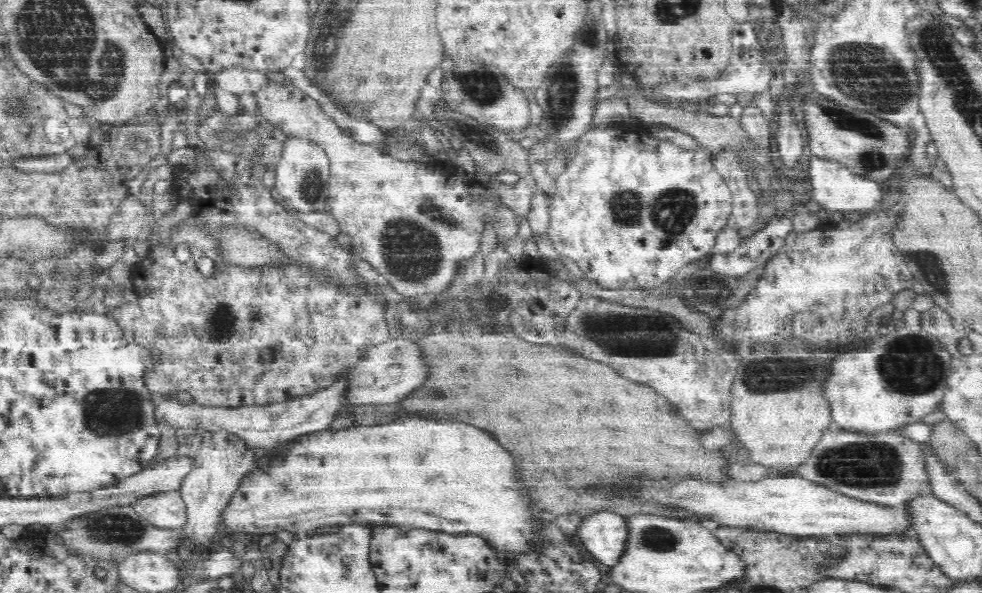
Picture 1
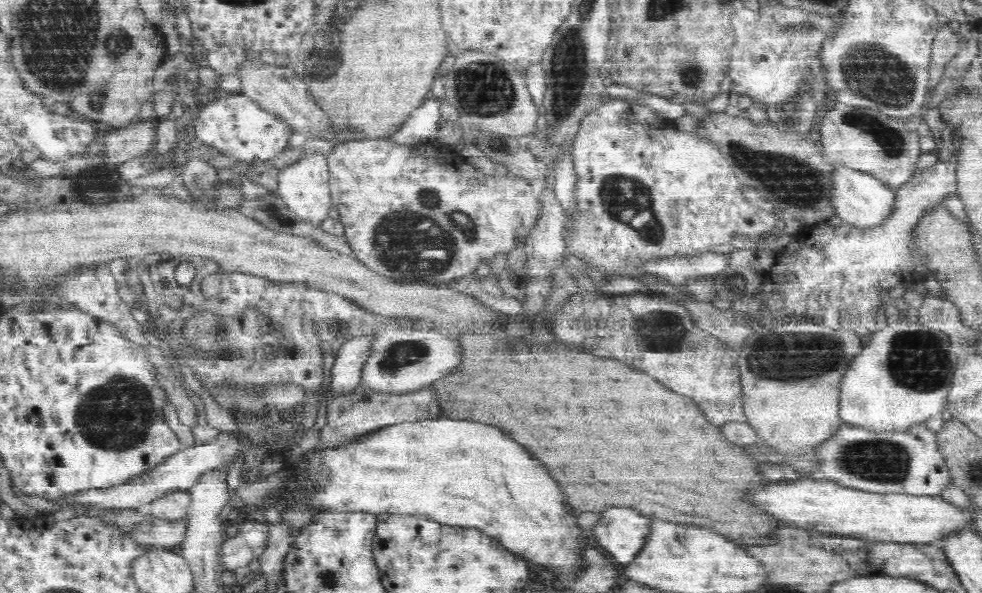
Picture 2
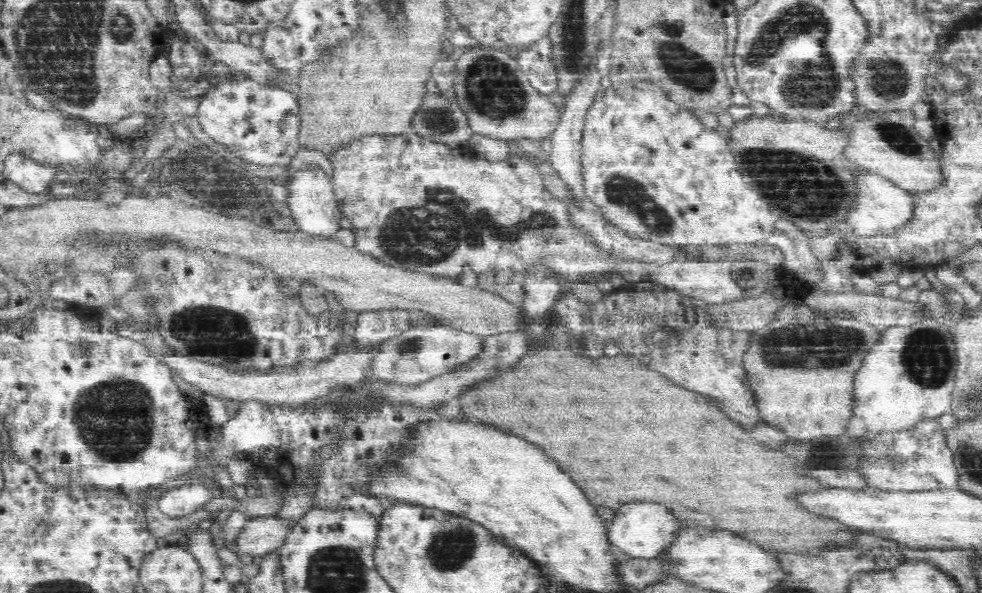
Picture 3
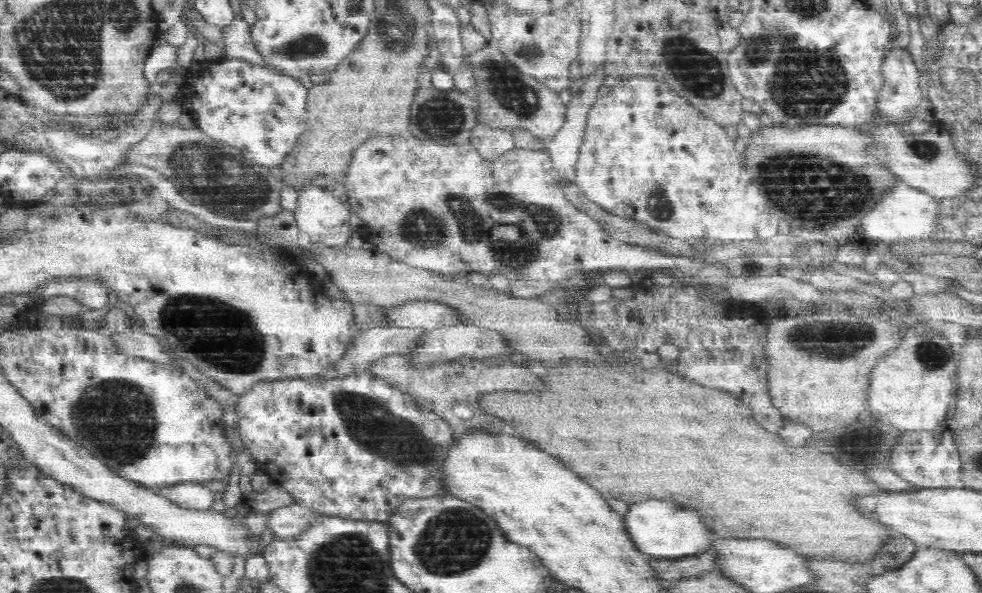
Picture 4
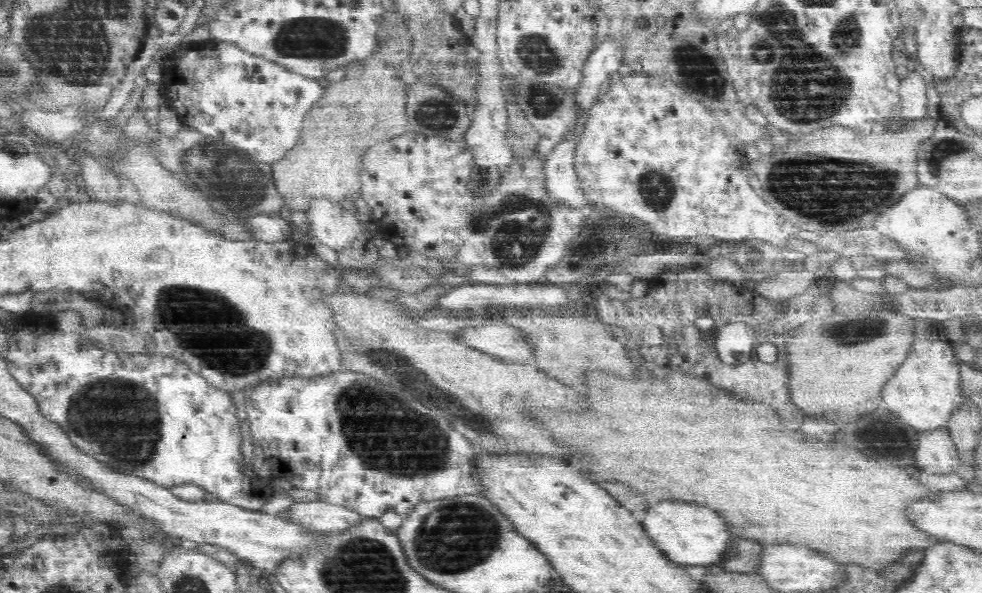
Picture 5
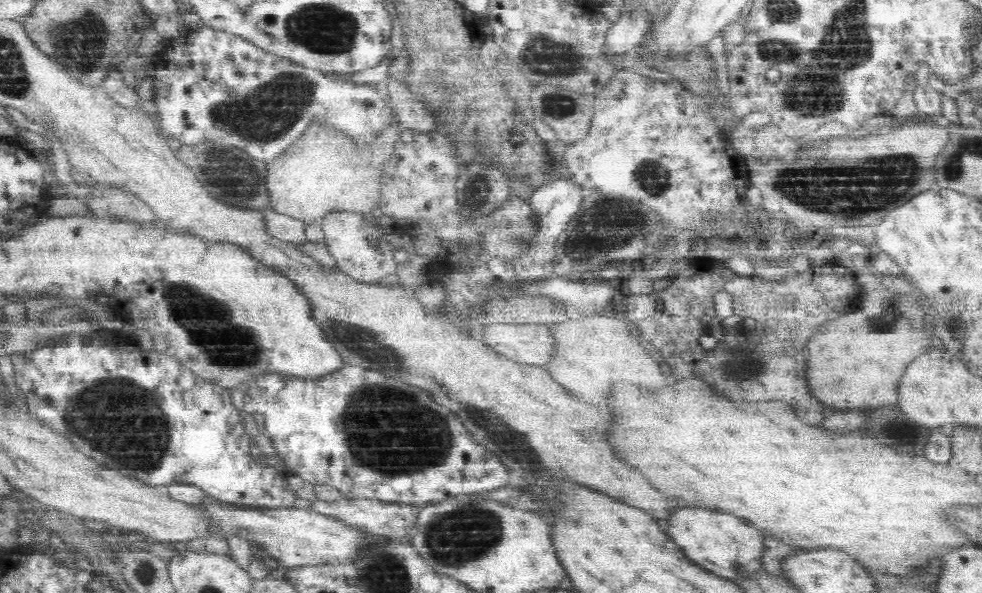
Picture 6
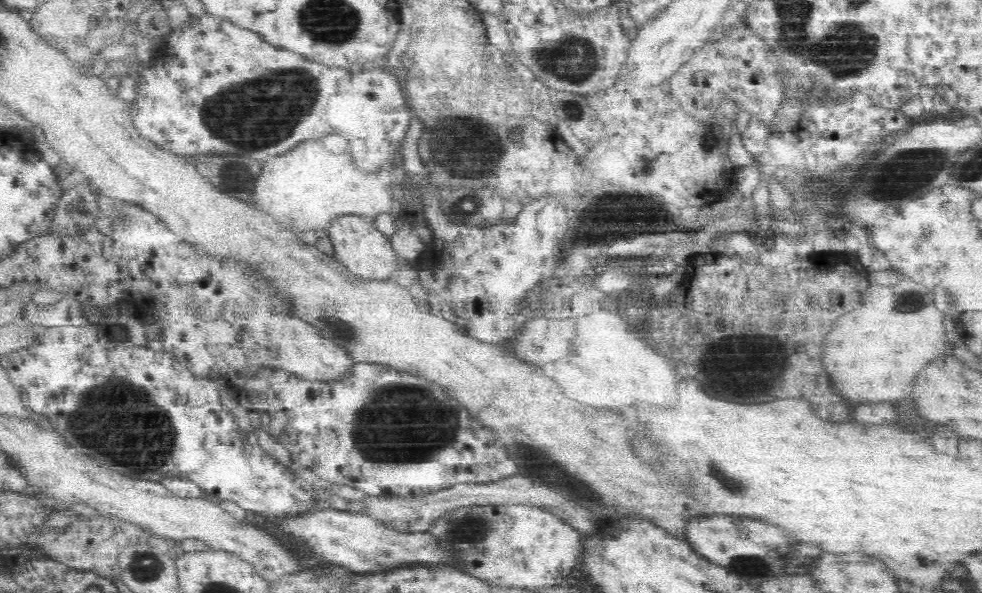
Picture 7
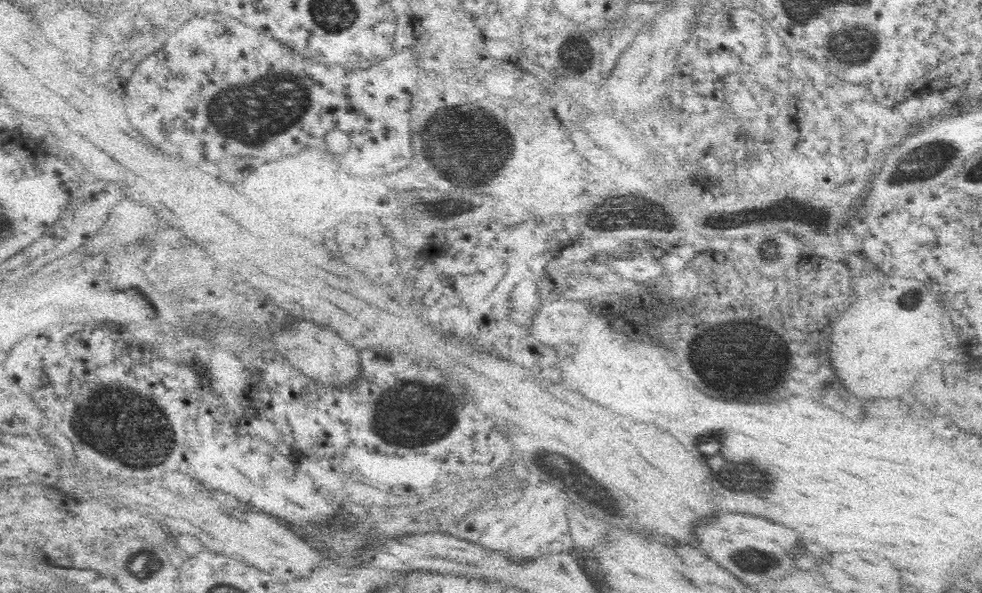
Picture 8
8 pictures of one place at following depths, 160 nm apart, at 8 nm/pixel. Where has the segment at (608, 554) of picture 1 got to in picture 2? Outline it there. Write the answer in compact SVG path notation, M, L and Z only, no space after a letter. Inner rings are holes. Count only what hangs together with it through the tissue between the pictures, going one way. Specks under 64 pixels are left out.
M608 508L593 528L597 542L622 566L634 562L645 548L654 518L634 508Z

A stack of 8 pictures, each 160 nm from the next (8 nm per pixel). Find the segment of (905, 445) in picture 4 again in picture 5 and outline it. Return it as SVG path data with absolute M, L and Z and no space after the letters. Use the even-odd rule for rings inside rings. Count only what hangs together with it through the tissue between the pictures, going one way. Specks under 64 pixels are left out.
M948 428L921 431L916 450L916 462L928 472L954 472L958 470L958 452L954 450Z

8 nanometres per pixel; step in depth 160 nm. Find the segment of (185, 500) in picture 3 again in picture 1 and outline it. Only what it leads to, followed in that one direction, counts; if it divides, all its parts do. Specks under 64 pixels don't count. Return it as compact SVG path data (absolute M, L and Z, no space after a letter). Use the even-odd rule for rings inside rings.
M176 489L139 500L133 507L142 518L160 528L183 528L186 522L186 503Z

